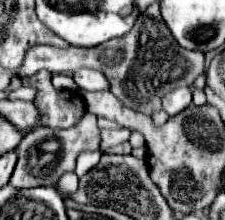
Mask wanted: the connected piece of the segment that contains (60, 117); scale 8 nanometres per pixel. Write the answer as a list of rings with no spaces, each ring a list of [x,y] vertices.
[[[42,70],[31,76],[30,80],[22,80],[22,82],[30,84],[30,86],[34,86],[38,90],[34,102],[36,102],[38,110],[44,110],[40,126],[70,128],[82,118],[86,106],[84,106],[82,98],[80,98],[80,92],[56,90],[52,86],[51,79],[51,73]]]

